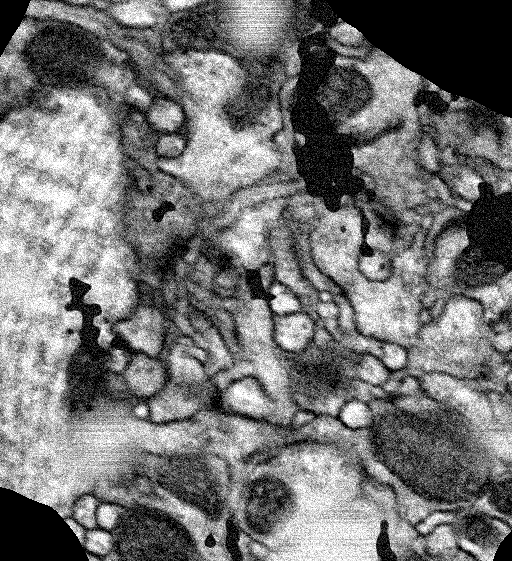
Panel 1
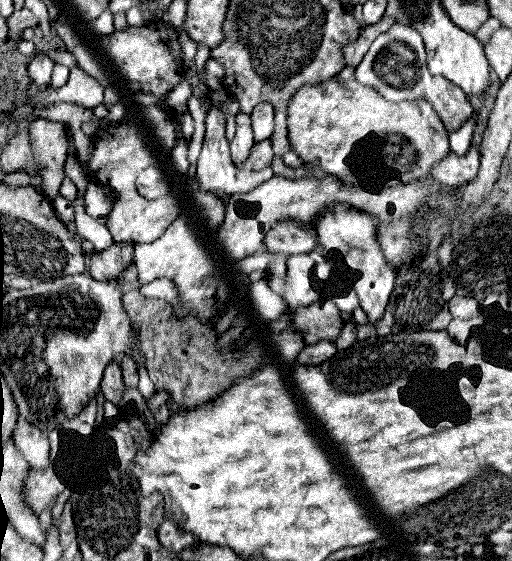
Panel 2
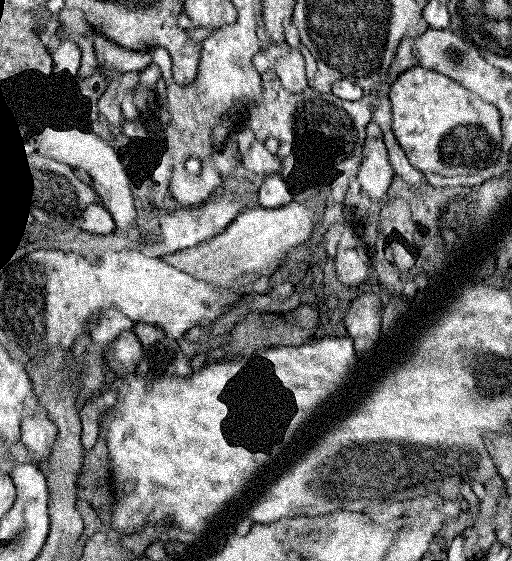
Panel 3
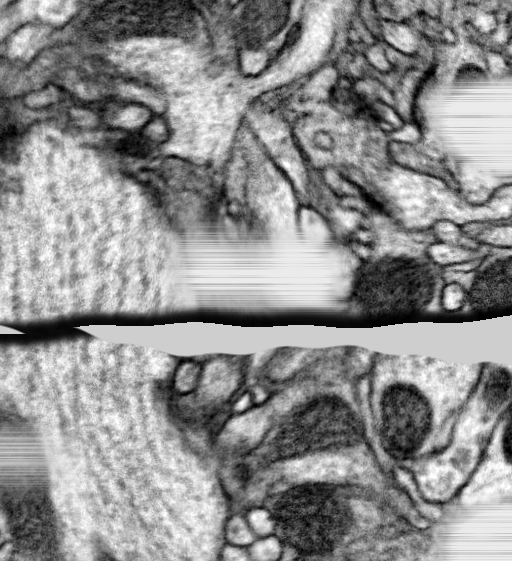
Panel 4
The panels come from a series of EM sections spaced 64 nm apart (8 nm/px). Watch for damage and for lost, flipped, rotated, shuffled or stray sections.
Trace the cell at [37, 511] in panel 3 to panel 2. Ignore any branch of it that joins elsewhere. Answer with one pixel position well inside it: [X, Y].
[6, 476]

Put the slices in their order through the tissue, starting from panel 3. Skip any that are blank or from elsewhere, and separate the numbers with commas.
3, 4, 1, 2

